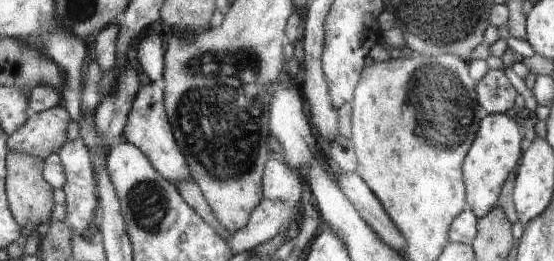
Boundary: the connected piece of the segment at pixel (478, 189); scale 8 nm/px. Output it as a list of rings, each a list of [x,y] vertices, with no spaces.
[[[490,113],[481,119],[479,132],[472,142],[464,163],[465,200],[467,208],[480,219],[498,206],[502,186],[522,152],[522,134],[506,113]]]

